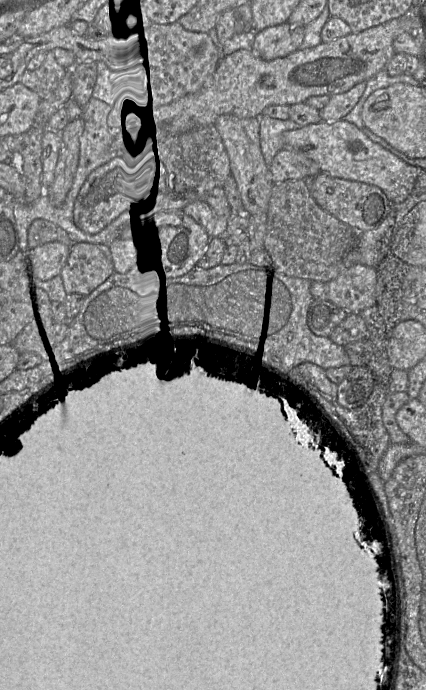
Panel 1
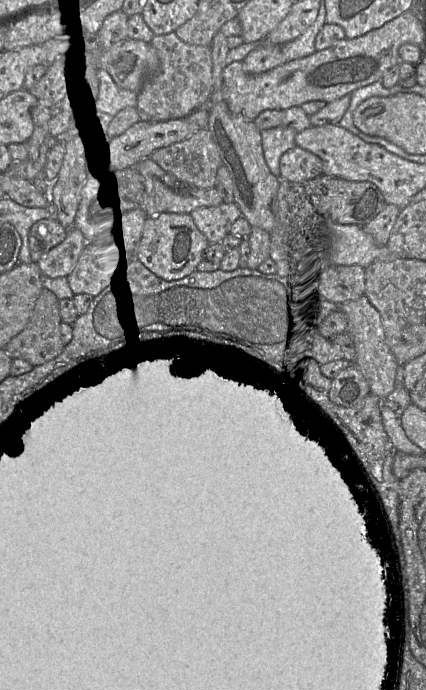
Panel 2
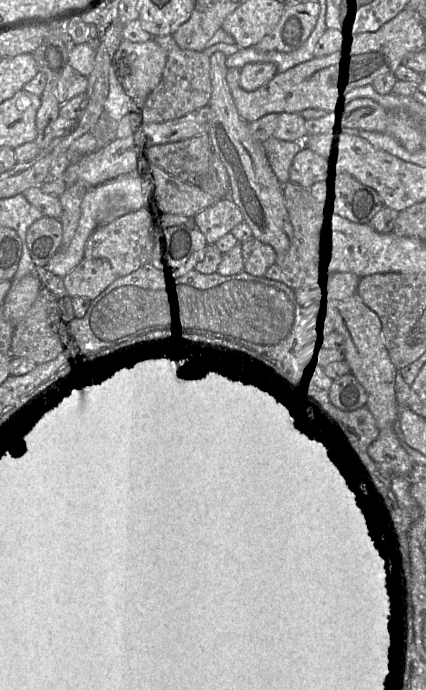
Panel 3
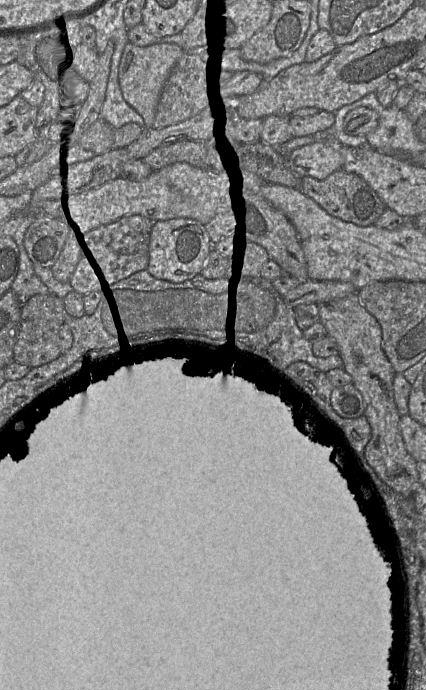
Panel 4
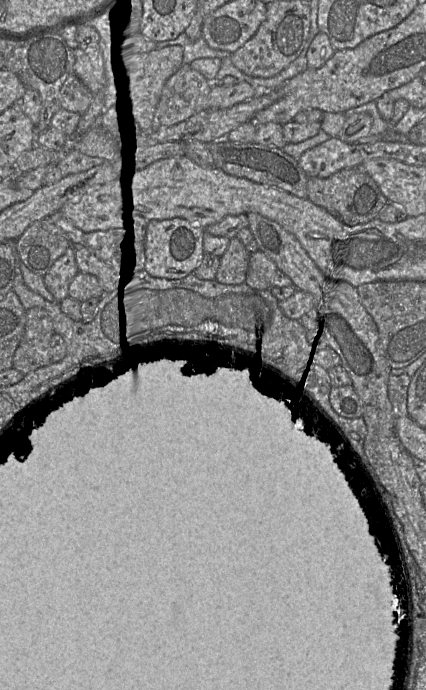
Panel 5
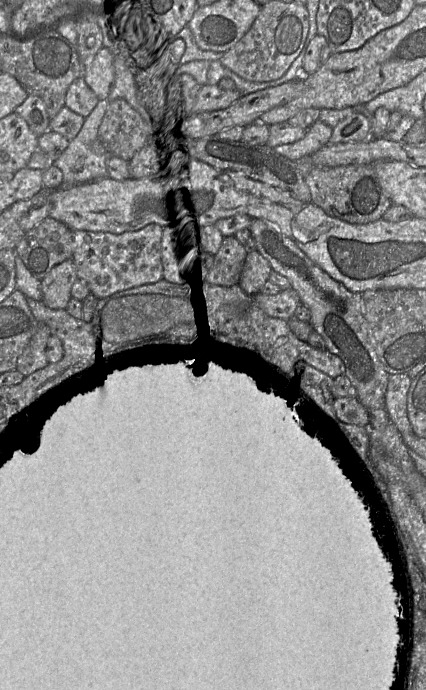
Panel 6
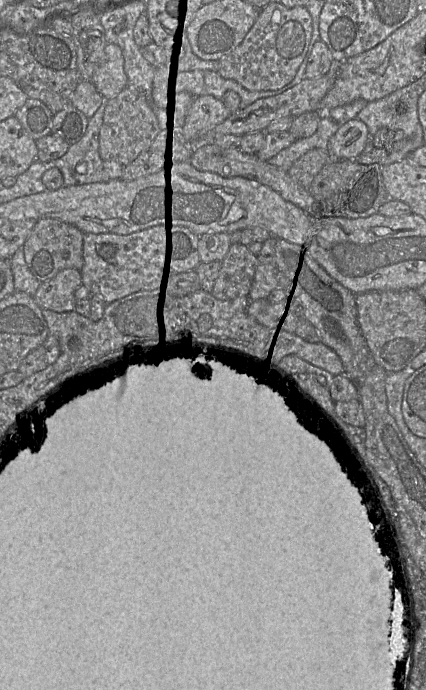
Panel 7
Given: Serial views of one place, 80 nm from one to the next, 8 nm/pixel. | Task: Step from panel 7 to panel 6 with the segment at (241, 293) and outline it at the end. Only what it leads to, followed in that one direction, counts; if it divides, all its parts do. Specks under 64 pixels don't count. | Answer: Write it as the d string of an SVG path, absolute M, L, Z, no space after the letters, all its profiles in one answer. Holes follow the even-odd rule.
M235 236L225 237L224 242L223 242L217 256L215 256L214 258L208 258L208 259L217 259L217 260L219 260L219 262L221 264L222 271L220 273L218 273L218 275L217 275L217 285L239 286L240 276L241 276L242 270L244 268L247 254L248 254L248 250L246 249L246 247L243 244L241 244L241 242L238 239L236 239Z

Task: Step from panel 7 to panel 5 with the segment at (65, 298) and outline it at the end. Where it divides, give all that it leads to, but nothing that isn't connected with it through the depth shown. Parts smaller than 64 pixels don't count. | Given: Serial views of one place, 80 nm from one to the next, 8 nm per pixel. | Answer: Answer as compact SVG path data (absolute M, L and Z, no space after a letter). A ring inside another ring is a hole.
M69 246L43 277L45 286L57 303L68 297L69 284L78 272L74 250Z

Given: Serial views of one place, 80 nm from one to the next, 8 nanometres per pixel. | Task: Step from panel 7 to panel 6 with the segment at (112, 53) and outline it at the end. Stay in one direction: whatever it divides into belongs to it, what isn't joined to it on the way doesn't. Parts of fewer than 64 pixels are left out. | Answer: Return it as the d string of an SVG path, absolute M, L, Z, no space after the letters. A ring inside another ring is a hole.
M102 47L90 63L84 63L83 78L99 100L107 100L115 80L113 55Z

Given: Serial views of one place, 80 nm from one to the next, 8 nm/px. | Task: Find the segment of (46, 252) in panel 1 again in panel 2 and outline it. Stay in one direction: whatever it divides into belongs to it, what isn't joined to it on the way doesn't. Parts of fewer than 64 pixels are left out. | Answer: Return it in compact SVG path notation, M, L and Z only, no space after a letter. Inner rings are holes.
M73 227L67 231L65 240L53 247L37 262L41 273L49 278L67 277L88 244L82 232L77 228Z

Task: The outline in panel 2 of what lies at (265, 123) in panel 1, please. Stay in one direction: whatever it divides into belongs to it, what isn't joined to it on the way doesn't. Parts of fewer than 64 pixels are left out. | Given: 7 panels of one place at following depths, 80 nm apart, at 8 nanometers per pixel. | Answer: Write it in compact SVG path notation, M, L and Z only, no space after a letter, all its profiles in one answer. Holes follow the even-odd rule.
M278 126L275 128L262 130L262 145L265 161L270 171L276 176L280 176L280 158L289 149L296 146L295 129L288 126Z

